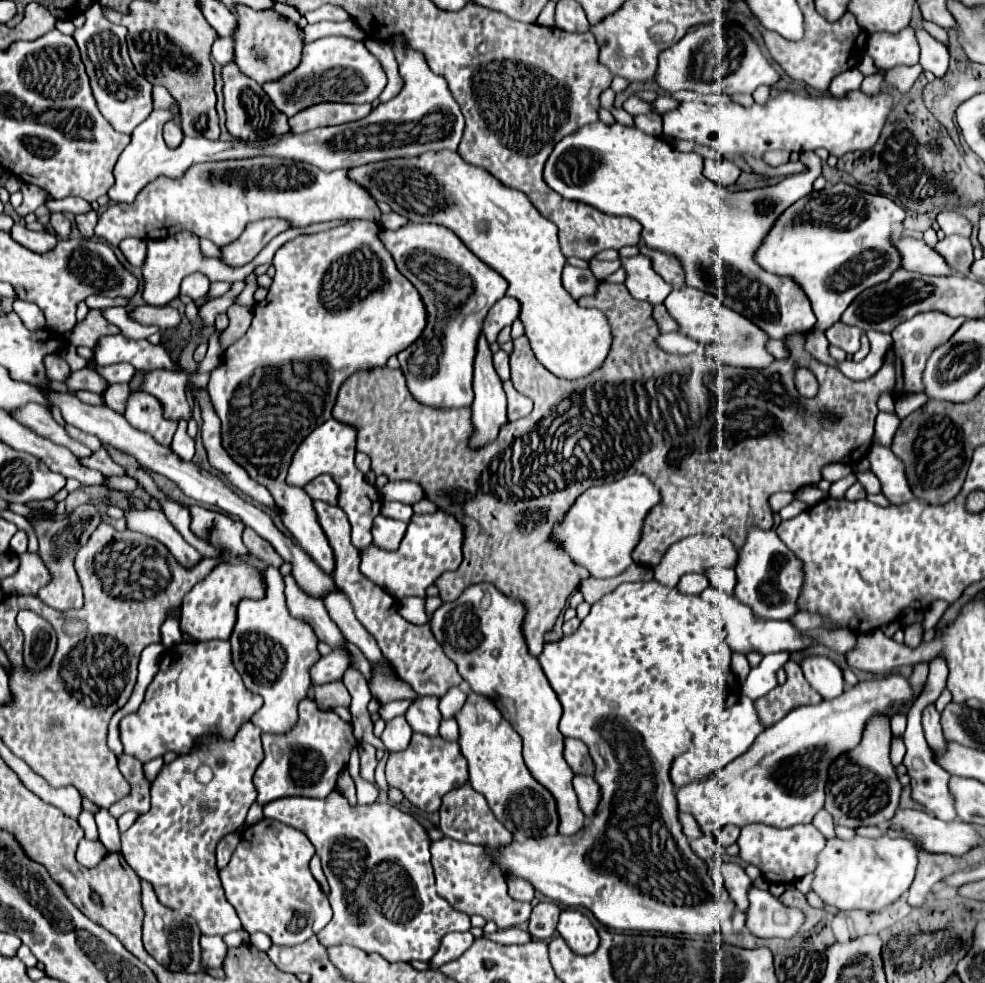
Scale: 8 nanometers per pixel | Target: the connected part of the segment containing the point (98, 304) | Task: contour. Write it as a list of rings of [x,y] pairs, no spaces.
[[[90,295],[88,297],[88,307],[90,309],[108,309],[114,305],[126,305],[128,299],[110,299],[110,297],[102,297],[102,295]]]

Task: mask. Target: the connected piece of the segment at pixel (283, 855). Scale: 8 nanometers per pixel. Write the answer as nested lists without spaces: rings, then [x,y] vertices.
[[[262,819],[242,831],[230,863],[220,871],[220,881],[226,899],[234,905],[248,933],[262,931],[274,945],[292,947],[314,935],[314,919],[316,931],[330,921],[328,899],[308,869],[312,857],[314,845],[310,839],[300,829],[286,827],[274,819]]]

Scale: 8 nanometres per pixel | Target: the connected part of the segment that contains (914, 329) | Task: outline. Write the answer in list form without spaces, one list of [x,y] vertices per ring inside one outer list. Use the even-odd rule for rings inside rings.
[[[930,311],[930,313],[918,313],[912,319],[908,319],[900,323],[894,331],[892,331],[893,351],[896,351],[896,369],[900,374],[900,380],[897,379],[896,385],[902,387],[905,393],[924,393],[924,385],[922,385],[922,369],[926,367],[926,361],[930,357],[930,353],[938,347],[944,345],[964,323],[964,317],[950,317],[946,313],[938,313],[938,311]]]

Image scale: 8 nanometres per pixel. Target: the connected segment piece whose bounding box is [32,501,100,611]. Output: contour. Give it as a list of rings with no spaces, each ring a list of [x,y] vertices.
[[[92,501],[76,507],[70,515],[70,519],[66,521],[34,521],[32,523],[32,529],[38,537],[38,543],[42,545],[42,551],[44,551],[44,559],[46,559],[46,567],[50,569],[52,573],[52,581],[38,593],[38,597],[48,605],[48,607],[54,607],[58,611],[66,611],[66,609],[80,609],[84,605],[84,595],[82,595],[82,587],[80,587],[80,581],[78,581],[78,575],[72,567],[72,559],[78,551],[78,547],[82,543],[86,543],[86,539],[90,537],[90,533],[98,527],[98,519],[96,519],[96,505]]]

